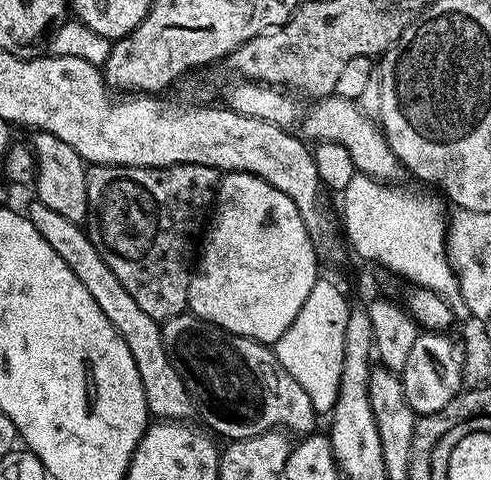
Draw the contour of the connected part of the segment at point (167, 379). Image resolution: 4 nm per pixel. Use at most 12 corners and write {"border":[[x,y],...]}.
{"border":[[25,215],[105,311],[141,375],[148,414],[187,421],[191,396],[160,322],[137,307],[80,222]]}

